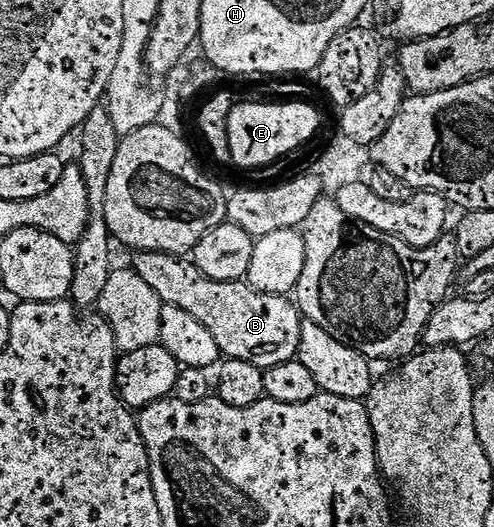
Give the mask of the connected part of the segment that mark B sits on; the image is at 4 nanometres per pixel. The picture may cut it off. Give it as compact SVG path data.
M137 252L135 254L136 262L134 262L134 268L136 274L142 279L146 279L147 285L151 287L154 291L154 295L158 295L161 301L166 305L173 305L178 307L182 311L186 311L186 315L194 315L194 319L198 319L198 323L202 323L202 327L206 327L206 331L210 331L210 335L214 335L214 343L218 343L221 354L225 358L231 359L233 361L241 361L242 363L250 363L254 367L266 370L270 367L278 367L282 363L287 361L297 360L299 351L302 349L302 341L300 345L300 321L302 322L302 314L295 304L288 297L271 297L265 293L254 293L251 292L244 283L237 283L234 281L211 281L206 275L202 275L202 271L198 271L196 266L189 263L187 260L181 259L179 256L173 255L171 253L141 253Z

